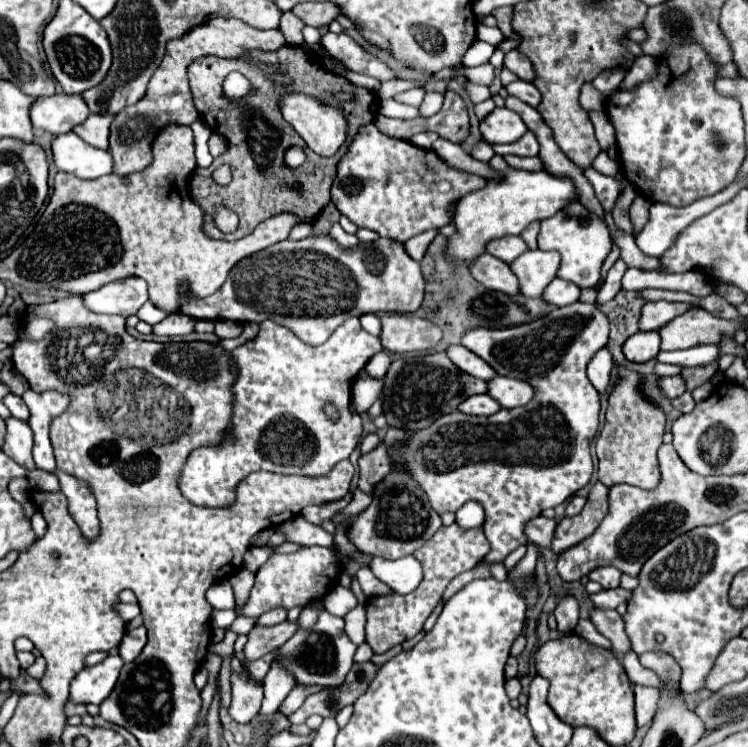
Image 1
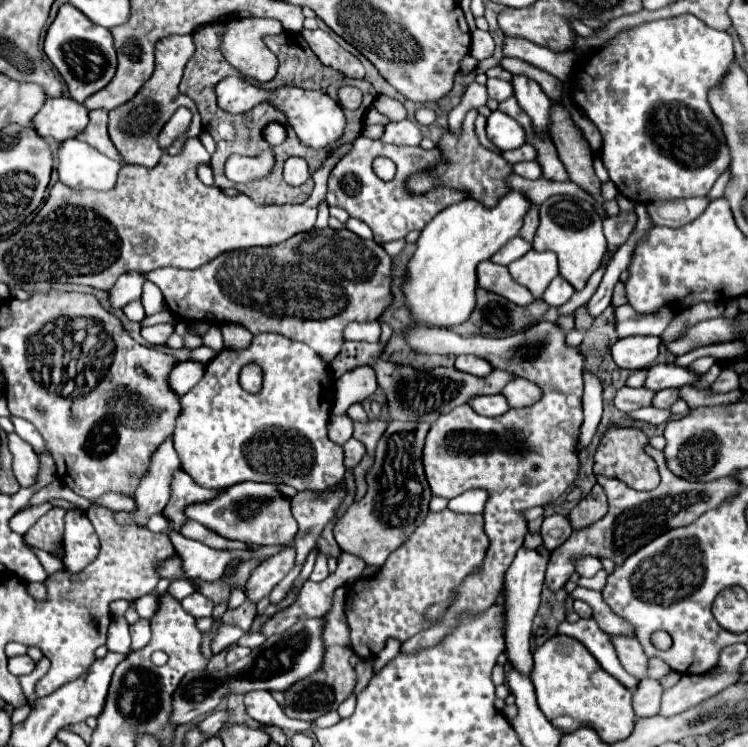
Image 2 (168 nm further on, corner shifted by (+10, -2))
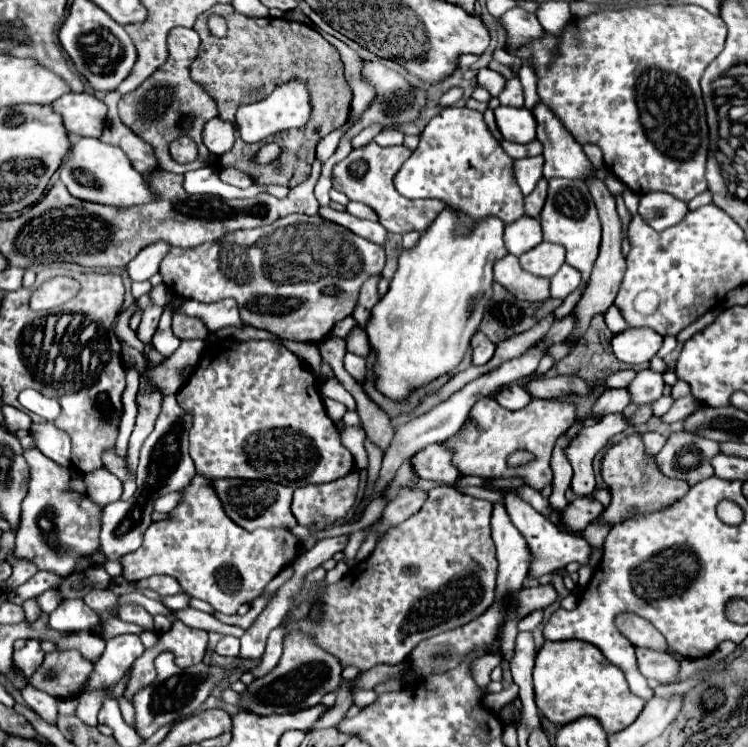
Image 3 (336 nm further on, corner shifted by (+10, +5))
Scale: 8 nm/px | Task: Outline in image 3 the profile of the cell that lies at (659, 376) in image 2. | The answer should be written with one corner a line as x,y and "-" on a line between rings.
643,369
631,381
627,391
631,395
631,403
649,405
649,403
653,403
655,399
659,399
663,395
663,387
665,387
665,383
663,383
661,373
655,373
651,369

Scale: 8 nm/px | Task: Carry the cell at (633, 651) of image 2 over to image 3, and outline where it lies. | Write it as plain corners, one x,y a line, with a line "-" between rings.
637,647
637,661
639,661
639,671
643,677
655,679
663,685
677,683
679,661
675,661
675,657
661,651

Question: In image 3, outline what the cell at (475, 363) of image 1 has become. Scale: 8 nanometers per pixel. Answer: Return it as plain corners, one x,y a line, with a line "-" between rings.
477,331
475,337
471,339
471,349
473,349
473,363
485,365
495,353
495,343
489,341
481,331

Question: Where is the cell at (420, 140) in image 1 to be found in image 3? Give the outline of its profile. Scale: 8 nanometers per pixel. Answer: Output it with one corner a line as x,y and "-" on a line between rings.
385,129
381,133
375,135
375,143
381,147
391,147
391,145
399,145
403,143
403,133
397,131
397,129

